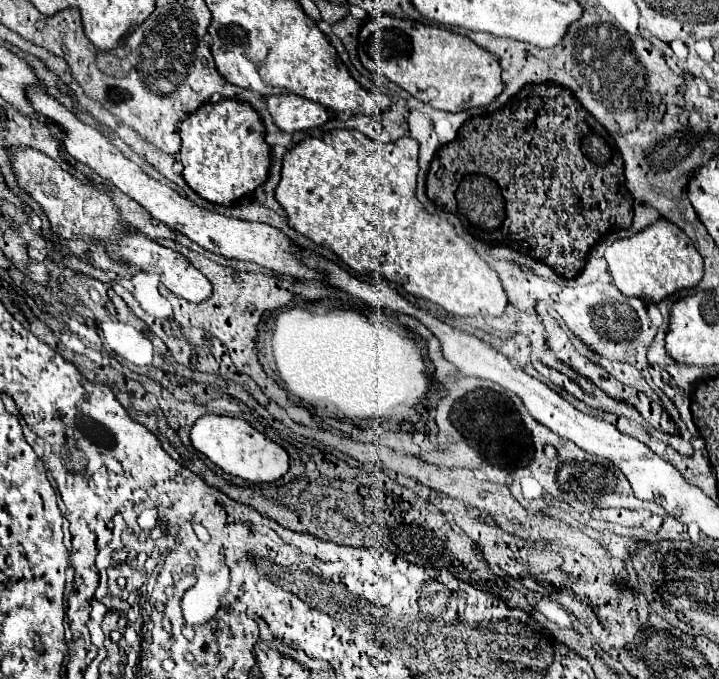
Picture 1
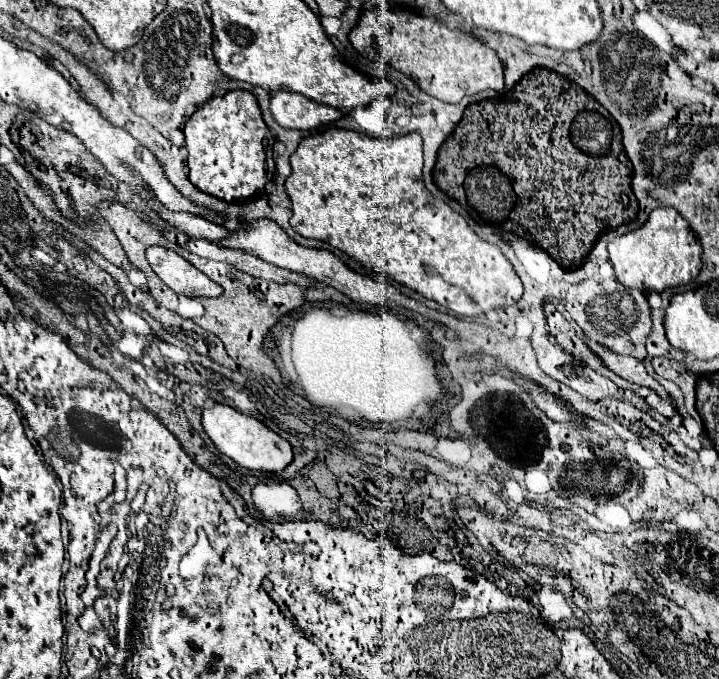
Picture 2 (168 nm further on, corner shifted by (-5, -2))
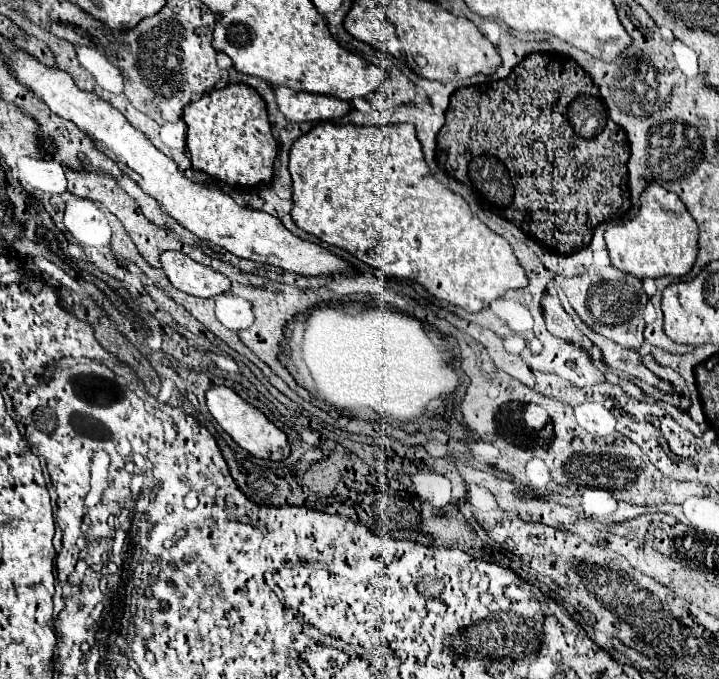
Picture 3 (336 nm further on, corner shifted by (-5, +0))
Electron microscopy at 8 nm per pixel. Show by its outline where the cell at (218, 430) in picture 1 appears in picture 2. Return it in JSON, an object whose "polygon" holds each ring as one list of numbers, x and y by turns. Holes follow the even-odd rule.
{"polygon":[[215,402,213,406,203,410,203,426,213,444,219,452,233,458,239,466,251,468,251,470,263,470,263,472,279,472,293,460,293,450,287,440,283,440,279,434,269,430,263,422,259,422,253,416,241,414,235,408]]}

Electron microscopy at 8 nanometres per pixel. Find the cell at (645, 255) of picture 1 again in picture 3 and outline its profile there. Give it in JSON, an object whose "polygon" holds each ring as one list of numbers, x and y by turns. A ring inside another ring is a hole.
{"polygon":[[647,186,645,194,641,196,639,214,633,220,629,220,627,224,607,228,605,230,605,242,607,242,607,250,609,250,609,256,611,256,611,264,617,270,633,274,639,280,661,278,661,276,675,276,677,278,677,276,685,276,687,272,691,272,691,268,697,260,699,230,697,230,697,224,695,224,693,216,687,212,685,204,679,202,677,194,673,194,669,190,661,190,661,186]]}

